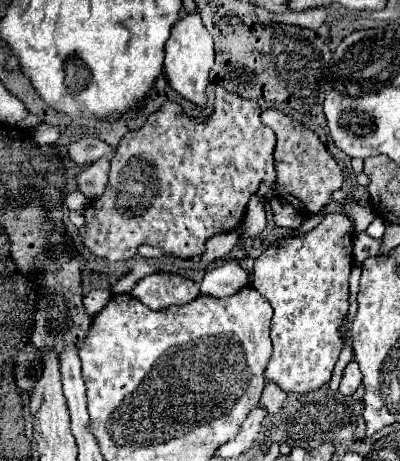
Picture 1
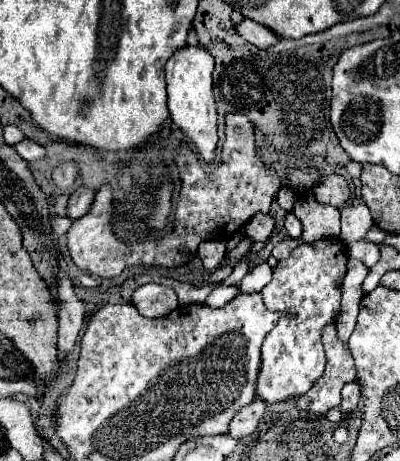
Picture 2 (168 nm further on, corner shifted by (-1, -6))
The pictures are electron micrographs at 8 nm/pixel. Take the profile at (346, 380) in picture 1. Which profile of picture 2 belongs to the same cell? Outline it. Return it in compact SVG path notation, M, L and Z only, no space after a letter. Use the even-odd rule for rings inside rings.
M357 382L345 384L341 390L341 410L343 412L353 410L357 406L357 400L359 400L359 384Z

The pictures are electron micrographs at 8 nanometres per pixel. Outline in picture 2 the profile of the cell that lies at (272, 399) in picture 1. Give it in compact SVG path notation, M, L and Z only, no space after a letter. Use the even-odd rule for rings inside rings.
M257 398L255 402L251 402L243 410L239 410L239 414L235 414L227 434L231 434L233 438L241 438L241 436L253 434L257 424L259 424L259 420L261 420L261 416L265 414L265 410L267 410L267 404L261 398Z

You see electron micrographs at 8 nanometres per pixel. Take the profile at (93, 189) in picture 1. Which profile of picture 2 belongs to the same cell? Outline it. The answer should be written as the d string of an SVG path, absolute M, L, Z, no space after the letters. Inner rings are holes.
M87 186L75 188L75 192L73 192L71 198L69 198L67 216L75 220L75 218L87 214L87 210L89 210L91 204L93 204L93 200L95 200L95 190L87 190Z

